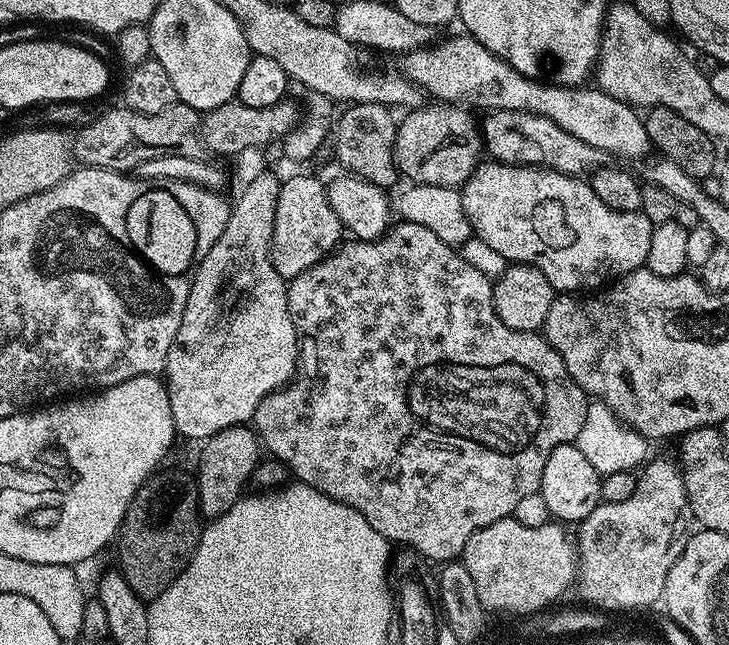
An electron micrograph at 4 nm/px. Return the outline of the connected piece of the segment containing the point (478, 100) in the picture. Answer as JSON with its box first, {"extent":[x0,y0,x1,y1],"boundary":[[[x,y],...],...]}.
{"extent":[403,34,652,158],"boundary":[[[467,34],[459,35],[444,42],[433,43],[427,48],[419,48],[403,57],[404,74],[427,95],[430,93],[445,103],[480,108],[482,112],[514,110],[550,118],[556,126],[562,127],[562,130],[579,141],[610,156],[640,158],[651,153],[652,147],[643,117],[633,105],[606,95],[592,86],[570,88],[520,75],[477,39]]]}

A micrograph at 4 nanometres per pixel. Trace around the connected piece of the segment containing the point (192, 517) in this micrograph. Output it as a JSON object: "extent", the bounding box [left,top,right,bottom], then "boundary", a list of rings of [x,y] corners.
{"extent":[118,471,202,602],"boundary":[[[157,471],[134,494],[118,533],[118,571],[130,582],[130,590],[145,602],[158,598],[176,581],[194,554],[202,531],[195,479],[189,473],[164,471]]]}

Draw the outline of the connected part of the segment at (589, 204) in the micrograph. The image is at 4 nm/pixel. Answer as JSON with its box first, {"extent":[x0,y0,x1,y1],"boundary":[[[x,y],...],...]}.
{"extent":[460,159,654,294],"boundary":[[[489,159],[488,164],[484,163],[477,163],[472,177],[460,192],[464,213],[474,236],[502,254],[508,262],[536,267],[549,279],[550,286],[557,293],[576,294],[579,288],[596,290],[609,277],[624,276],[647,265],[654,225],[644,212],[619,212],[606,206],[606,202],[594,194],[591,183],[579,176],[568,176],[552,168],[539,168],[537,164],[503,164],[493,159]]]}

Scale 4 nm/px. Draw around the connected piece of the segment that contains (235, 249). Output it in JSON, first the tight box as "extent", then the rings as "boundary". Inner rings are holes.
{"extent":[162,170,298,442],"boundary":[[[271,170],[258,173],[241,190],[240,197],[234,200],[232,213],[226,222],[226,230],[222,230],[222,238],[218,238],[218,242],[214,242],[214,246],[210,246],[210,254],[206,254],[206,258],[202,258],[202,262],[196,267],[196,277],[190,286],[190,298],[186,298],[186,310],[182,314],[182,326],[178,326],[176,340],[170,346],[168,361],[162,373],[168,386],[170,410],[174,418],[177,437],[184,439],[185,436],[188,440],[203,442],[235,424],[247,425],[258,410],[258,402],[262,402],[262,398],[266,398],[271,392],[277,392],[279,388],[283,388],[295,377],[298,353],[296,350],[296,327],[290,318],[290,310],[288,309],[288,284],[284,277],[278,274],[272,261],[272,235],[274,234],[276,207],[280,197],[280,185],[281,180],[276,178]]]}

